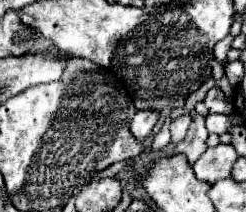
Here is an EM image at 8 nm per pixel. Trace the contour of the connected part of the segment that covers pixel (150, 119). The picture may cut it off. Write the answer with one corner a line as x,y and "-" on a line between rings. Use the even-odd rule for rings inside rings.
137,111
131,121
131,131
137,141
145,141
159,119
159,111

